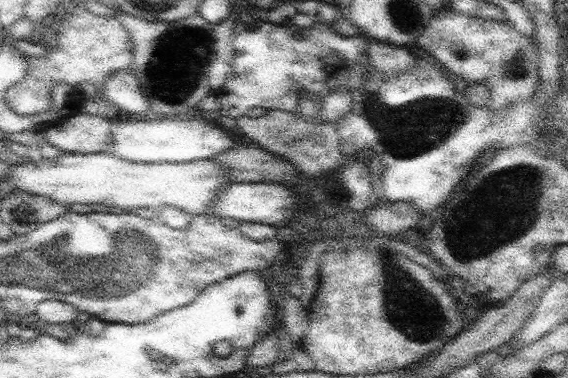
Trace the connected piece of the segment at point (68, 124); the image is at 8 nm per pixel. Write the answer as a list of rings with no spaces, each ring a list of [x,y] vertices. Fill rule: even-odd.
[[[80,112],[50,127],[44,138],[64,152],[99,153],[114,142],[112,126],[105,117]]]

